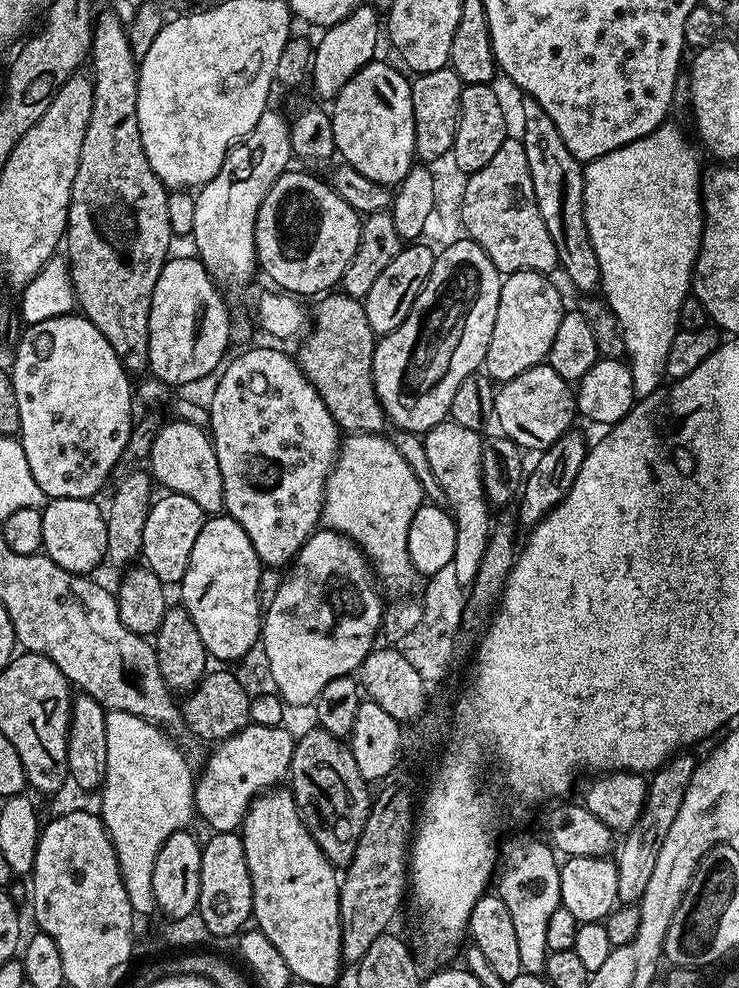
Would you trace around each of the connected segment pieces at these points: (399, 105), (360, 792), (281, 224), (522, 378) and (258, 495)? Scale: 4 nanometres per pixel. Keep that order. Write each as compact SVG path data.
M379 62L367 64L342 86L330 108L339 159L370 181L387 186L399 185L406 178L416 156L412 85L397 68Z
M312 726L304 737L296 740L288 770L292 780L290 791L308 833L333 866L347 866L354 858L370 807L370 784L359 773L352 749L341 737Z
M289 170L282 173L270 186L256 219L256 262L261 273L265 272L277 289L297 297L316 296L335 289L340 283L350 258L358 250L362 216L340 197L328 182L311 176L308 172Z
M547 362L535 364L530 370L522 370L518 378L503 381L496 388L494 420L500 423L499 431L512 439L521 450L550 447L562 434L573 427L572 419L577 419L574 388L569 381L560 377Z
M252 348L249 352L242 353L237 360L230 360L227 361L228 369L226 369L226 364L223 371L219 373L219 375L221 374L220 381L217 382L216 389L212 392L212 404L207 405L212 445L218 458L218 470L222 470L223 511L232 516L234 522L238 522L238 526L242 526L242 530L246 530L261 565L270 568L288 566L296 559L301 546L307 542L313 532L317 531L318 525L321 523L324 511L324 487L332 468L336 465L336 457L340 455L342 433L336 424L336 419L330 414L330 410L326 410L326 402L322 402L318 390L309 382L304 371L300 369L299 364L289 353L287 356L286 353L279 352L276 348Z

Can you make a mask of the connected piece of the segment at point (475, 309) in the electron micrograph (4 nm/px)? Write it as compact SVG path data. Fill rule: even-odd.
M470 239L454 242L454 246L439 249L430 278L422 286L410 314L392 332L383 333L377 339L372 363L374 390L384 407L384 415L392 420L401 432L423 434L449 419L450 402L458 386L467 376L481 371L486 350L490 346L490 334L494 334L494 318L498 314L498 298L502 273L490 262L490 258Z

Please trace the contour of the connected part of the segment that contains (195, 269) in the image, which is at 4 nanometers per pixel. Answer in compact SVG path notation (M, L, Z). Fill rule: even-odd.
M173 255L162 266L150 306L148 372L153 377L175 386L183 380L194 379L200 368L221 367L232 336L232 320L219 291L216 281L195 255Z

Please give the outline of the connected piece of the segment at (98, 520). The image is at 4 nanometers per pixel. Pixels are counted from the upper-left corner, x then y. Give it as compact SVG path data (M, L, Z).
M58 498L48 500L42 509L42 549L43 555L50 557L62 570L77 574L92 574L92 571L101 563L105 563L108 551L106 550L106 530L108 521L103 507L96 505L95 499L83 500L82 498Z

